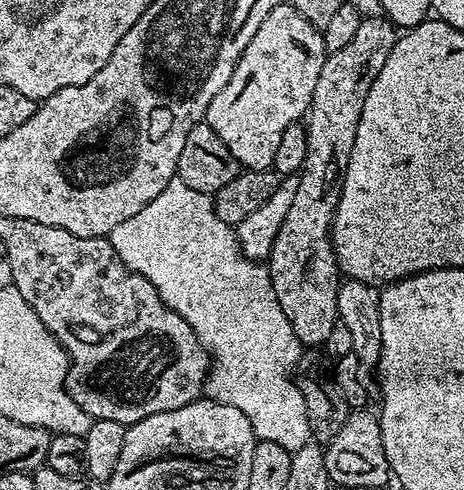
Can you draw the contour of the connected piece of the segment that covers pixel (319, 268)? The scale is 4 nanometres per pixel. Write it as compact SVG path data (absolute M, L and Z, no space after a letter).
M384 16L362 18L359 22L359 30L351 34L351 42L347 42L343 50L335 50L326 55L323 70L319 70L319 82L315 82L315 94L311 94L309 110L303 120L307 138L307 158L298 175L298 190L295 198L292 199L291 210L279 227L267 259L275 298L279 298L279 306L283 306L283 314L287 314L287 322L291 322L291 330L295 330L303 346L325 345L338 319L337 295L342 277L337 267L337 256L333 253L331 235L333 215L339 206L347 162L351 158L351 146L355 146L355 130L359 130L363 102L367 102L367 90L371 90L371 82L379 78L379 70L383 70L383 62L387 62L387 54L391 54L398 35L398 29L394 28L393 23Z

